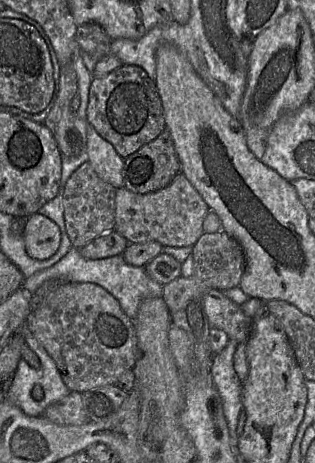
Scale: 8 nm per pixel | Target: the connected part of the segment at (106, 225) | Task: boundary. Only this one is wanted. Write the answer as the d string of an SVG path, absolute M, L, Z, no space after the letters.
M88 162L71 174L61 194L64 225L74 248L81 249L95 238L114 230L116 189L101 180Z

